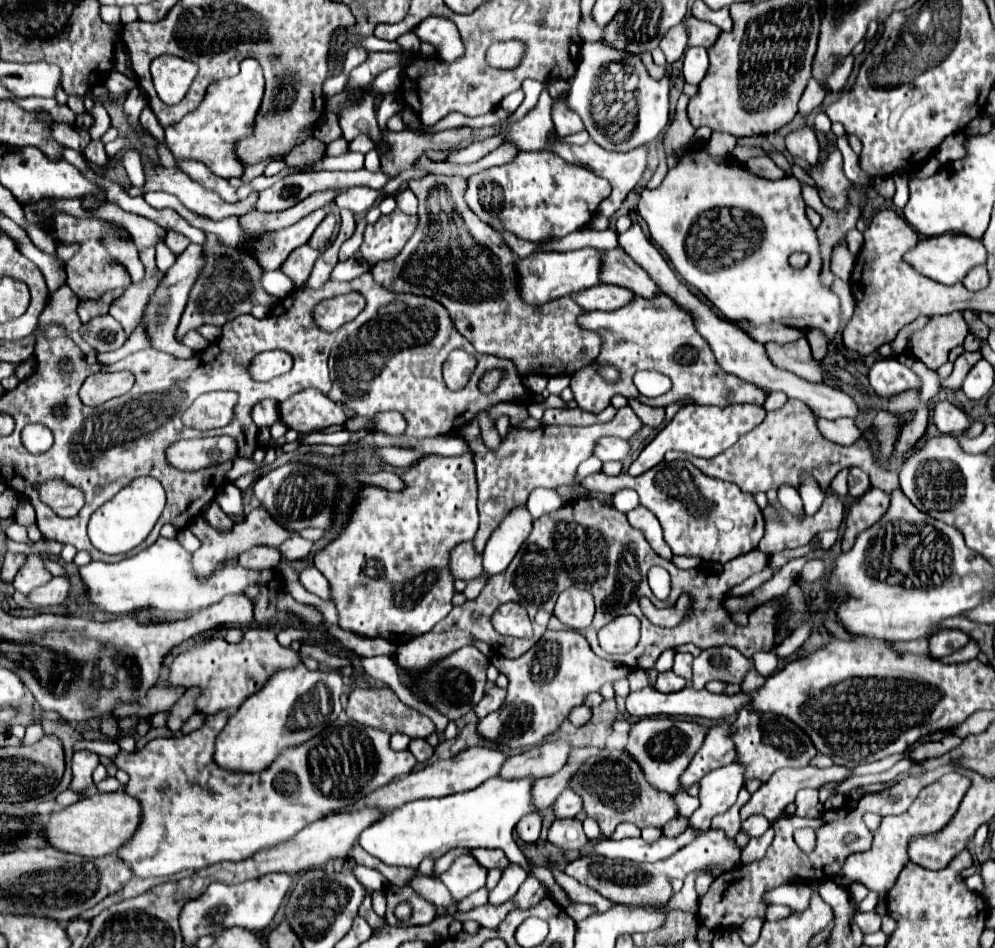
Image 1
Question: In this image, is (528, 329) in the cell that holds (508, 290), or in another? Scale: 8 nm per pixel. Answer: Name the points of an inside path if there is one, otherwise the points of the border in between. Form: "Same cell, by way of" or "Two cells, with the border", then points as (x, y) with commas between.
Same cell, by way of (518, 311)

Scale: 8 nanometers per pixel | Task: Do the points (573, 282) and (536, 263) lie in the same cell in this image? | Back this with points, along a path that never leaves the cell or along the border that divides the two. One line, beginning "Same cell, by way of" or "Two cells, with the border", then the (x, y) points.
Same cell, by way of (544, 258)

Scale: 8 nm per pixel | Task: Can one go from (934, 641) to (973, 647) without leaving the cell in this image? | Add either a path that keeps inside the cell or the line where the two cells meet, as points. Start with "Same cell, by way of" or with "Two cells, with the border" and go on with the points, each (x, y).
Two cells, with the border (941, 659), (953, 654), (959, 648), (963, 648), (972, 639)

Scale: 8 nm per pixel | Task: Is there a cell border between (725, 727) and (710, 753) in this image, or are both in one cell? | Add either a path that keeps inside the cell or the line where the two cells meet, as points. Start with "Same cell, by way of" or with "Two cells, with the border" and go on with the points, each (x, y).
Same cell, by way of (718, 739)

